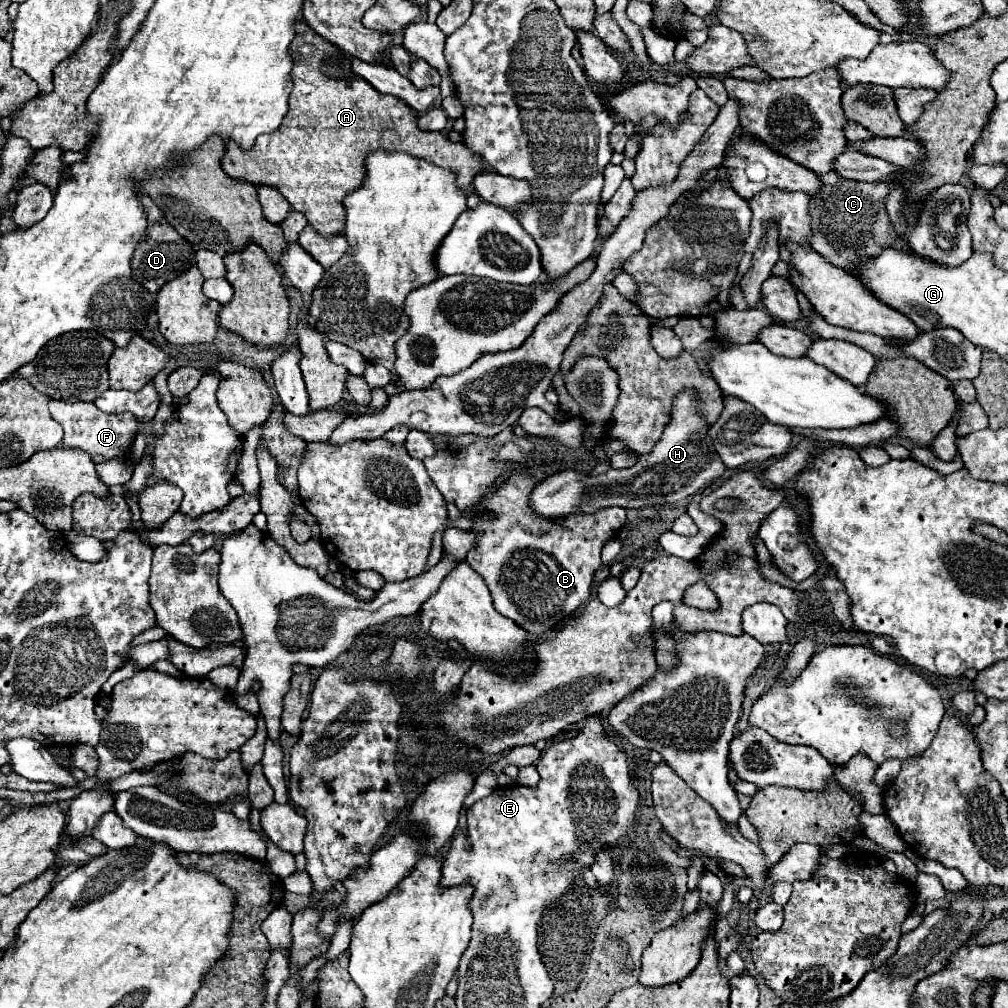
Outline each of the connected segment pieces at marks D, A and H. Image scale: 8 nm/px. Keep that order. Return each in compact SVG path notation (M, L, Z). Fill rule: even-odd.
M143 196L143 206L147 208L147 218L149 218L149 228L147 228L147 238L143 240L143 244L139 244L139 248L135 250L133 256L133 276L153 294L157 294L167 282L171 282L173 278L181 276L183 272L187 272L193 264L195 264L195 250L193 246L177 234L177 230L165 220L163 212L153 204L153 200L149 196Z
M297 20L297 34L291 44L291 56L295 60L295 66L291 70L293 78L293 92L289 96L289 112L283 120L279 132L259 136L255 148L251 152L243 152L241 148L235 148L235 144L229 144L227 156L223 156L223 170L243 182L251 182L253 186L269 186L275 188L295 212L301 212L307 222L325 238L331 238L335 234L345 232L345 206L343 198L347 192L351 194L363 184L363 178L367 176L365 170L365 158L371 152L387 150L387 152L405 152L415 158L421 158L425 162L431 162L435 166L447 168L455 174L455 182L459 188L463 188L467 194L475 194L473 178L483 172L483 160L475 154L471 154L463 142L451 142L441 132L423 132L417 126L417 112L409 108L403 100L395 96L383 96L371 88L363 78L351 76L349 72L349 58L335 48L335 44L321 38L315 30L311 30L305 20Z
M687 390L681 392L675 398L675 406L673 406L673 414L671 414L671 422L665 428L661 440L655 444L655 450L651 450L647 456L639 458L637 464L617 470L611 466L611 462L607 460L607 456L603 454L603 450L597 446L593 450L593 454L597 456L597 466L593 468L591 474L577 474L575 470L561 470L555 476L545 478L539 486L533 488L531 498L529 498L529 508L537 514L541 514L543 518L549 520L557 520L559 516L569 516L573 512L581 512L581 514L595 514L603 508L611 508L611 506L621 506L621 508L643 508L643 506L661 506L661 504L675 504L685 500L687 496L697 494L701 488L705 488L707 484L711 484L715 478L723 476L725 468L723 464L719 464L719 456L715 456L715 448L711 444L711 440L707 440L707 422L703 422L701 416L697 416L695 406L695 392Z

